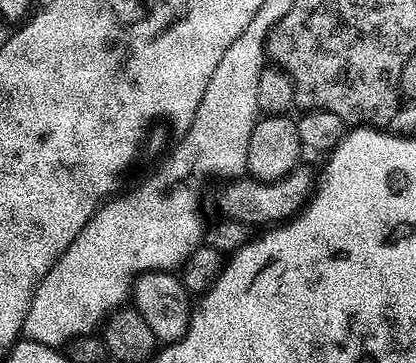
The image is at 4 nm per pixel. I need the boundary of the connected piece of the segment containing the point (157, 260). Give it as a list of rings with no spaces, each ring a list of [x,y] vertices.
[[[247,29],[244,30],[240,39],[236,39],[228,51],[224,51],[224,59],[216,63],[216,71],[204,91],[204,99],[196,111],[196,119],[188,135],[184,135],[184,139],[169,150],[165,160],[149,174],[151,177],[135,193],[123,192],[99,205],[92,219],[88,219],[84,231],[72,239],[68,251],[60,255],[52,271],[48,271],[48,275],[44,275],[41,283],[34,288],[32,307],[28,307],[22,328],[29,340],[41,345],[62,347],[65,341],[82,337],[89,329],[97,330],[107,311],[121,306],[125,302],[122,300],[131,296],[134,277],[140,273],[149,273],[152,269],[177,270],[182,262],[190,258],[192,251],[198,249],[202,242],[204,222],[198,214],[198,193],[190,188],[205,173],[220,173],[232,179],[246,173],[248,139],[260,113],[256,103],[256,86],[260,84],[260,71],[267,65],[266,45],[254,45],[254,39],[248,35]]]

